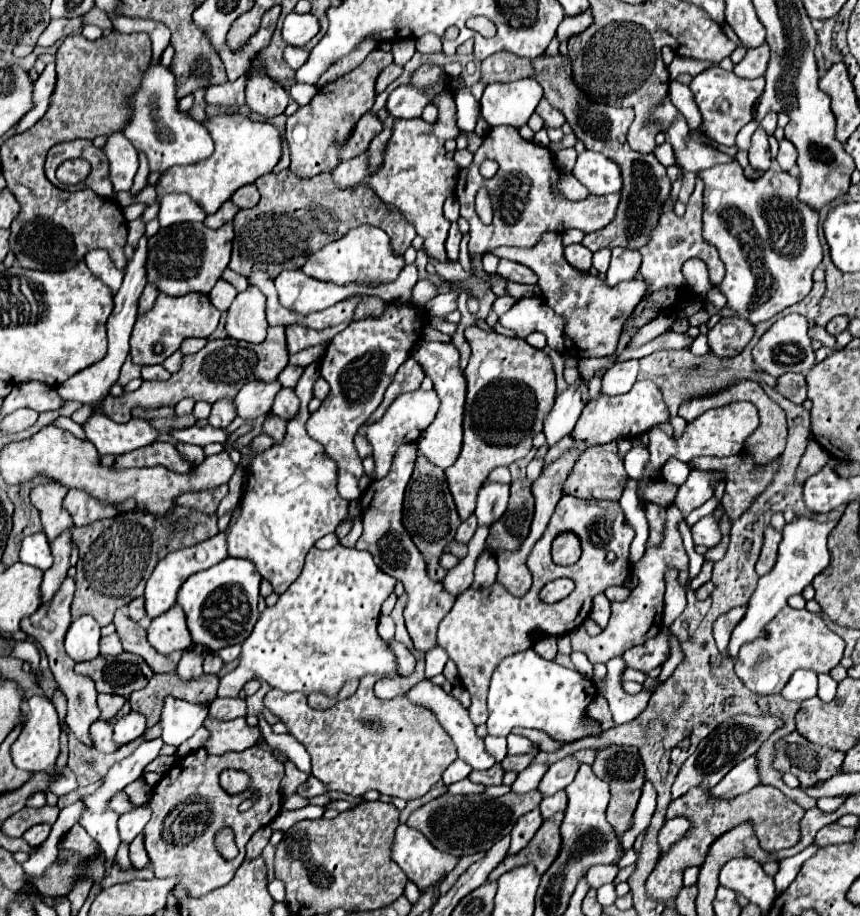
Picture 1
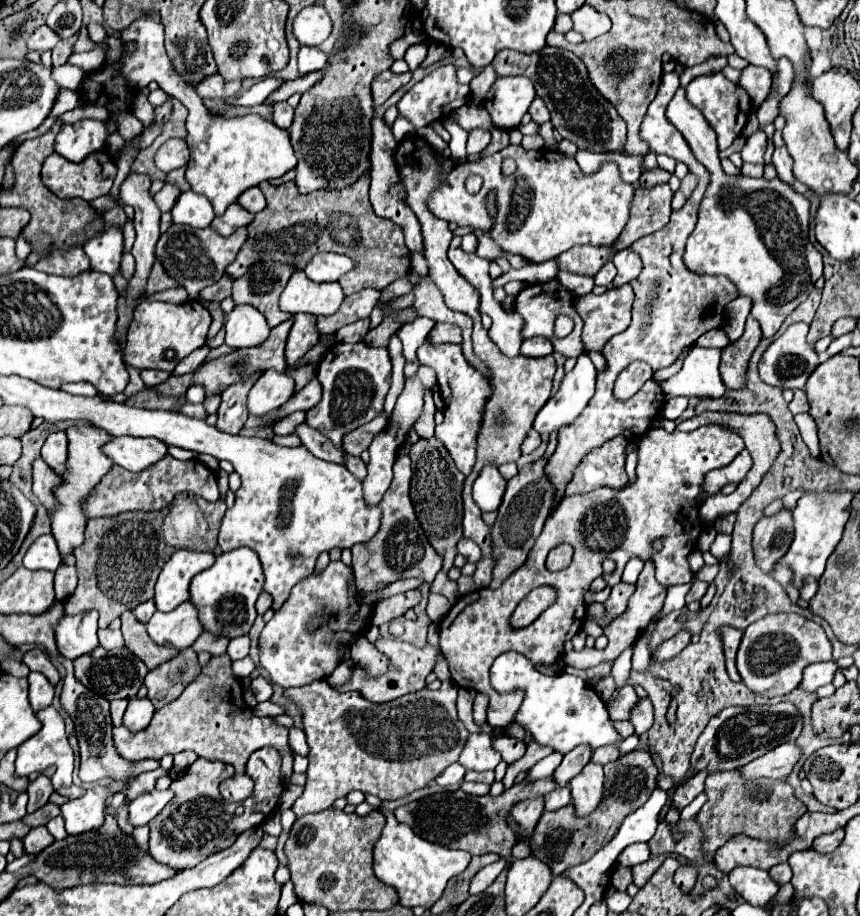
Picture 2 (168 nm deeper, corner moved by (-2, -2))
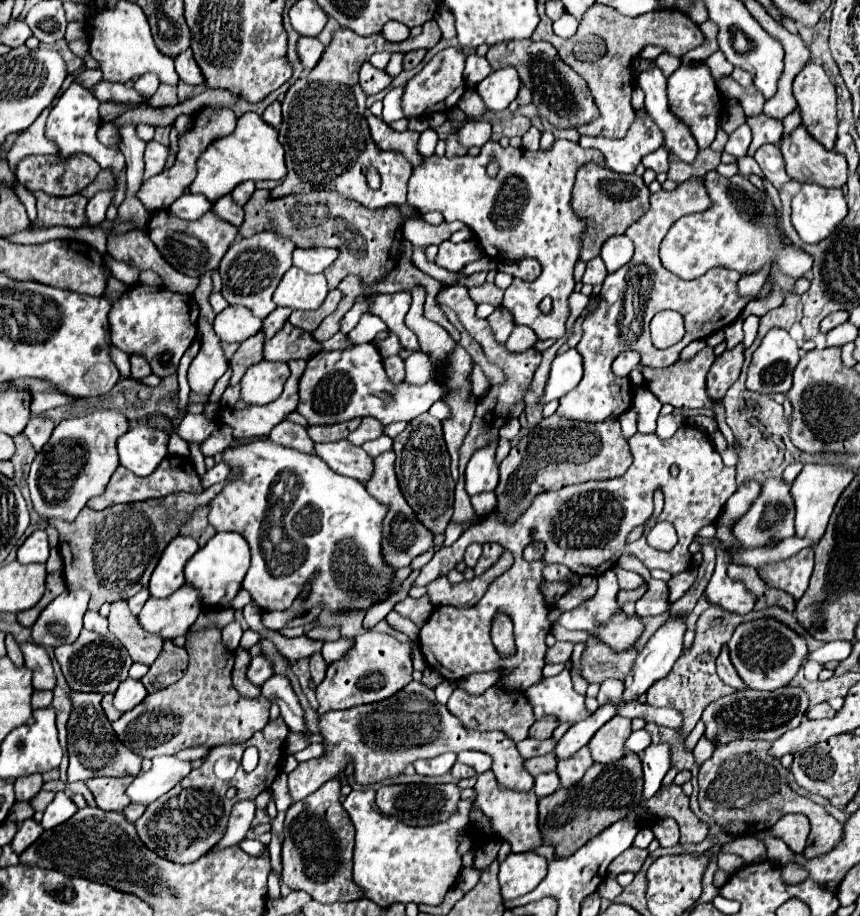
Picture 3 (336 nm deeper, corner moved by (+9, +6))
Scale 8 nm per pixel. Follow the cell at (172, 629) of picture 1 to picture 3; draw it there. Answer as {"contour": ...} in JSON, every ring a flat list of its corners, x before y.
{"contour":[[185,584,167,598,149,598,139,612,139,624,163,640,173,640,185,636,201,612,203,602,197,588]]}

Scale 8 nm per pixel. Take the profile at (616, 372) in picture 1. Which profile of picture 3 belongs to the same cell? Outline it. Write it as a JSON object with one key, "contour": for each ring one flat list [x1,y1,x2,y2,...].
{"contour":[[623,352,615,358,613,362,613,374,615,376,629,376,629,372,639,366,639,356,637,352]]}

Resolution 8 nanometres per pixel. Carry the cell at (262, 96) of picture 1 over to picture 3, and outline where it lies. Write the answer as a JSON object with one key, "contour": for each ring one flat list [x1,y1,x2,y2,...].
{"contour":[[273,102,267,110,265,110,265,114,263,114,263,120,269,124,269,126,279,126,281,124,281,104,279,102]]}

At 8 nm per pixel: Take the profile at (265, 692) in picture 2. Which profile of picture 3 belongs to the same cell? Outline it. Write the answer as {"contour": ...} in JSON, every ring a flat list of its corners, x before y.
{"contour":[[257,656,257,658,251,660,251,666,249,666,249,670,247,670,247,678,249,678,253,684,261,686,261,684,265,684,271,676,273,676,273,664,271,664,265,656]]}

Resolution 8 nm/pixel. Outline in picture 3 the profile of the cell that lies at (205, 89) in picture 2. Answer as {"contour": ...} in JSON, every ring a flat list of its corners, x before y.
{"contour":[[189,48,175,56,175,72,179,74,179,80,183,80,187,84,193,84,193,86,203,84,203,74,201,74,197,62,193,60,193,54]]}

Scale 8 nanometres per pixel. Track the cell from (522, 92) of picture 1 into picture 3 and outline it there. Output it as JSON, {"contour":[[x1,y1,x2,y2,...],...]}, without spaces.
{"contour":[[501,68,477,84,477,94,491,112,505,110,519,92,519,76,515,68]]}

